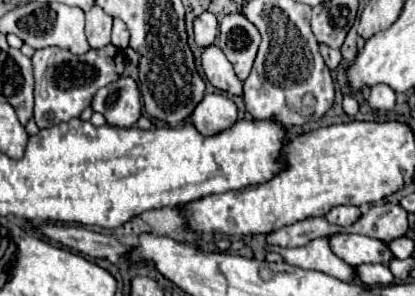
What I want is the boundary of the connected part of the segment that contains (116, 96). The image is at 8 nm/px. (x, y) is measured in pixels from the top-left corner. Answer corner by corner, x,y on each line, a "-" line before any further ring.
119,77
115,83
101,87
91,103
91,109
101,113
109,125
129,129
141,117
141,95
131,77

